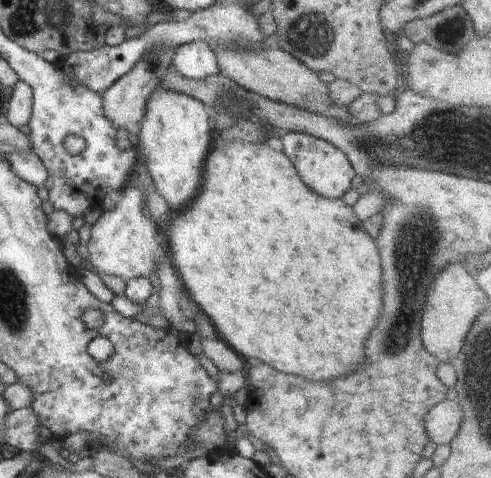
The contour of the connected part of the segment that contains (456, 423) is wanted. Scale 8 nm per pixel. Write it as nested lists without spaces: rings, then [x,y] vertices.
[[[444,400],[439,402],[426,416],[426,434],[437,444],[449,444],[458,434],[463,412],[457,402]]]

